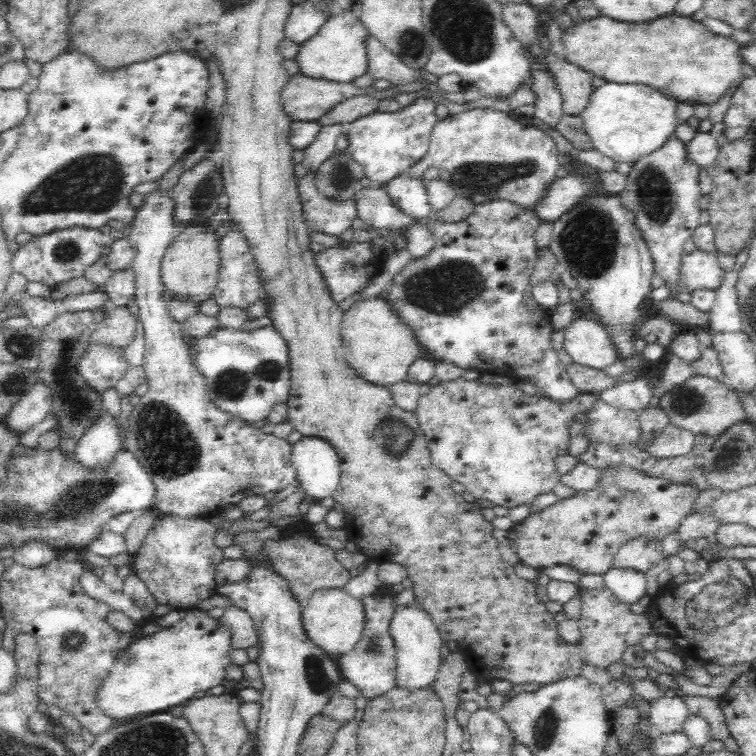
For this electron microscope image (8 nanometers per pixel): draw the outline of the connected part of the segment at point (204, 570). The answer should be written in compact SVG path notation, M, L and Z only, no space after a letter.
M155 512L152 526L148 529L138 552L132 556L130 564L132 573L144 582L157 604L168 604L174 609L185 611L195 608L200 600L216 594L215 570L224 559L223 548L219 548L214 543L214 536L218 532L220 532L220 526L212 524L210 516L181 517Z

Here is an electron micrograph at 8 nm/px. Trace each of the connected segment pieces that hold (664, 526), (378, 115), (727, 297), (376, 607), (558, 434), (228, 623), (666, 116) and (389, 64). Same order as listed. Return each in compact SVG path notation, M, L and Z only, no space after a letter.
M608 463L598 469L598 484L590 490L577 490L566 498L558 499L534 515L515 524L507 532L511 548L518 556L519 563L538 570L557 565L565 565L579 570L581 574L603 576L612 568L612 560L617 550L630 540L644 537L656 542L672 534L680 521L692 510L700 489L694 483L676 483L664 477L650 475L632 467L632 463Z
M424 96L396 112L372 112L348 124L347 150L360 163L370 182L374 182L375 186L385 186L424 159L429 150L432 129L440 119L436 116L436 106L432 98Z
M740 262L724 274L722 284L716 290L708 325L711 332L738 332L741 330L741 317L736 295L739 271Z
M378 586L374 593L368 593L360 597L365 616L365 625L359 641L348 653L339 654L336 664L342 678L354 684L361 696L367 700L374 700L378 696L386 694L392 688L397 687L396 673L397 656L396 645L391 633L392 618L396 614L396 595L390 596L386 588Z
M461 376L457 379L446 382L432 382L430 391L422 395L418 400L418 406L414 410L415 416L420 424L420 429L426 435L428 446L431 452L432 462L452 477L452 480L464 485L466 492L471 493L476 499L484 498L490 500L494 506L504 506L504 508L514 508L514 506L522 506L522 504L530 504L538 495L551 492L560 481L561 474L556 470L554 466L554 459L558 455L568 453L568 446L570 436L568 434L568 424L574 422L576 418L572 419L574 412L586 412L593 407L594 398L588 396L588 393L579 393L570 400L570 404L561 404L556 400L551 400L548 397L538 397L537 395L530 396L524 391L516 388L510 381L502 384L484 384L482 380L465 380Z
M236 605L224 608L224 615L219 619L231 634L231 648L256 648L256 631L250 615Z
M606 81L590 93L588 104L579 115L594 149L616 163L631 164L667 141L667 136L678 124L677 104L675 98L654 87Z
M366 34L365 47L367 72L373 75L374 79L386 80L395 85L416 82L418 70L406 66L399 56L390 52L374 35Z

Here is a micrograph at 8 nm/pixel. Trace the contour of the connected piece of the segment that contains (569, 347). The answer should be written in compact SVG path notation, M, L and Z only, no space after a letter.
M587 312L576 313L562 335L563 350L575 364L600 370L617 361L608 332Z

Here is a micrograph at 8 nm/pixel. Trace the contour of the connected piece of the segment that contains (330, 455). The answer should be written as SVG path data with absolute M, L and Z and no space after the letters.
M303 436L295 442L291 463L303 498L320 502L333 496L340 482L340 465L336 451L317 436Z

